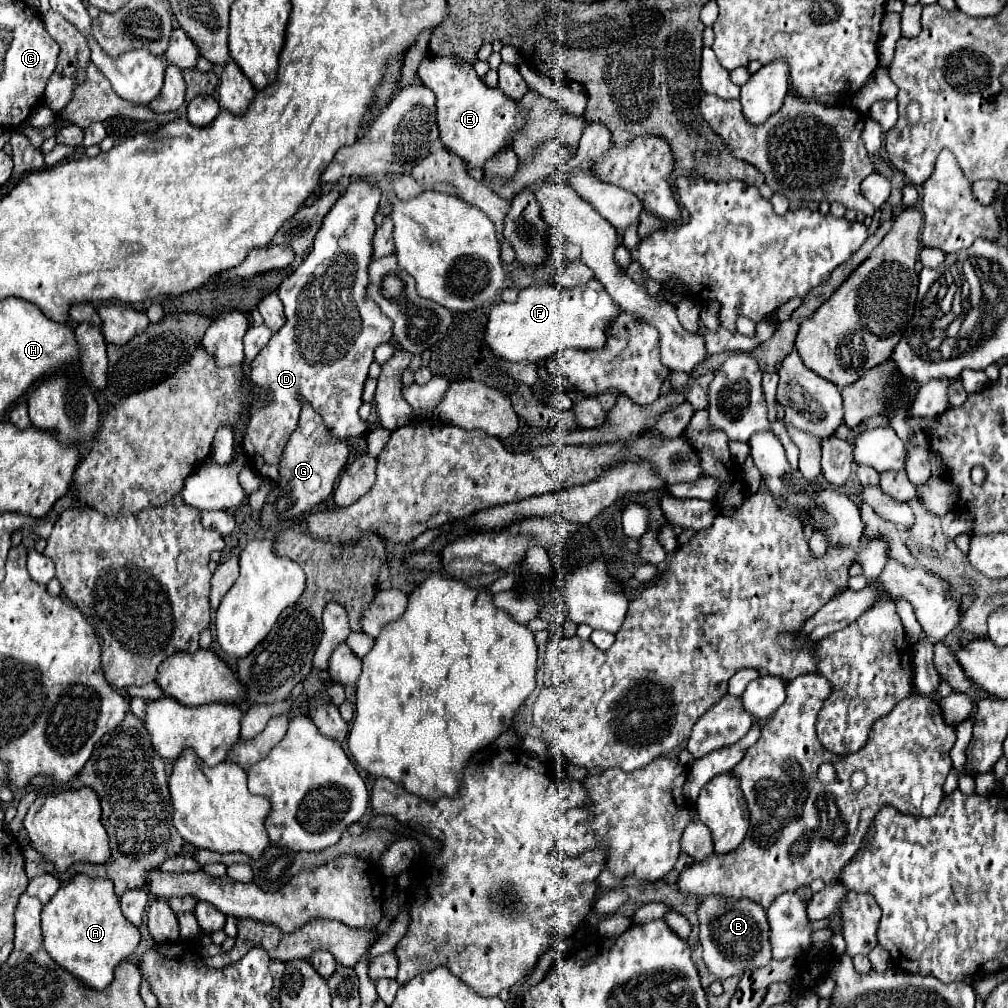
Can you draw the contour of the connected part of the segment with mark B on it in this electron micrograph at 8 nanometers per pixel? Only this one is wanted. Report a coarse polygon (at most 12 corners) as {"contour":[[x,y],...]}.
{"contour":[[698,905],[704,963],[718,979],[772,961],[766,911]]}

